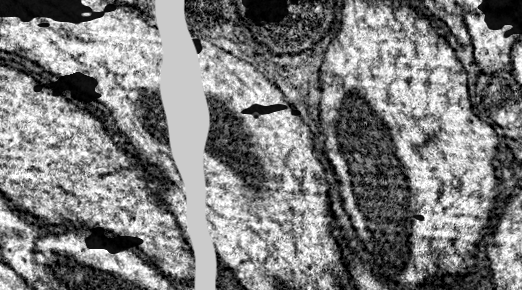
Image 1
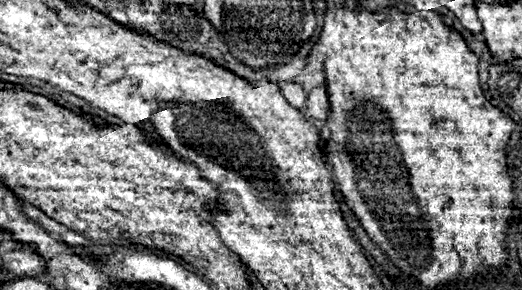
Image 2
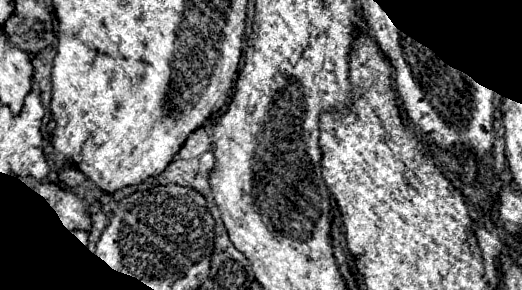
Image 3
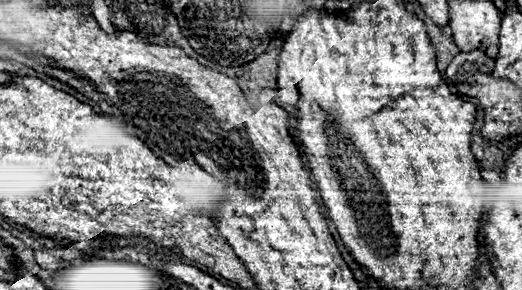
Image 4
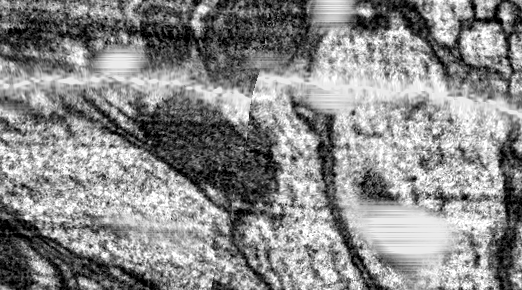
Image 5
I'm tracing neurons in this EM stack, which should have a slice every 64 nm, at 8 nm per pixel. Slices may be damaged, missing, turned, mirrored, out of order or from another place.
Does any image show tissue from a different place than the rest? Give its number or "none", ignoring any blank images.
none

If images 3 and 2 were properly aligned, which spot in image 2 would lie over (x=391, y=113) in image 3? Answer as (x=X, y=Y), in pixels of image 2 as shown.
(x=188, y=255)

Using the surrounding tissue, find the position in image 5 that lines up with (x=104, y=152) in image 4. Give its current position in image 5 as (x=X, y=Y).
(x=125, y=172)

